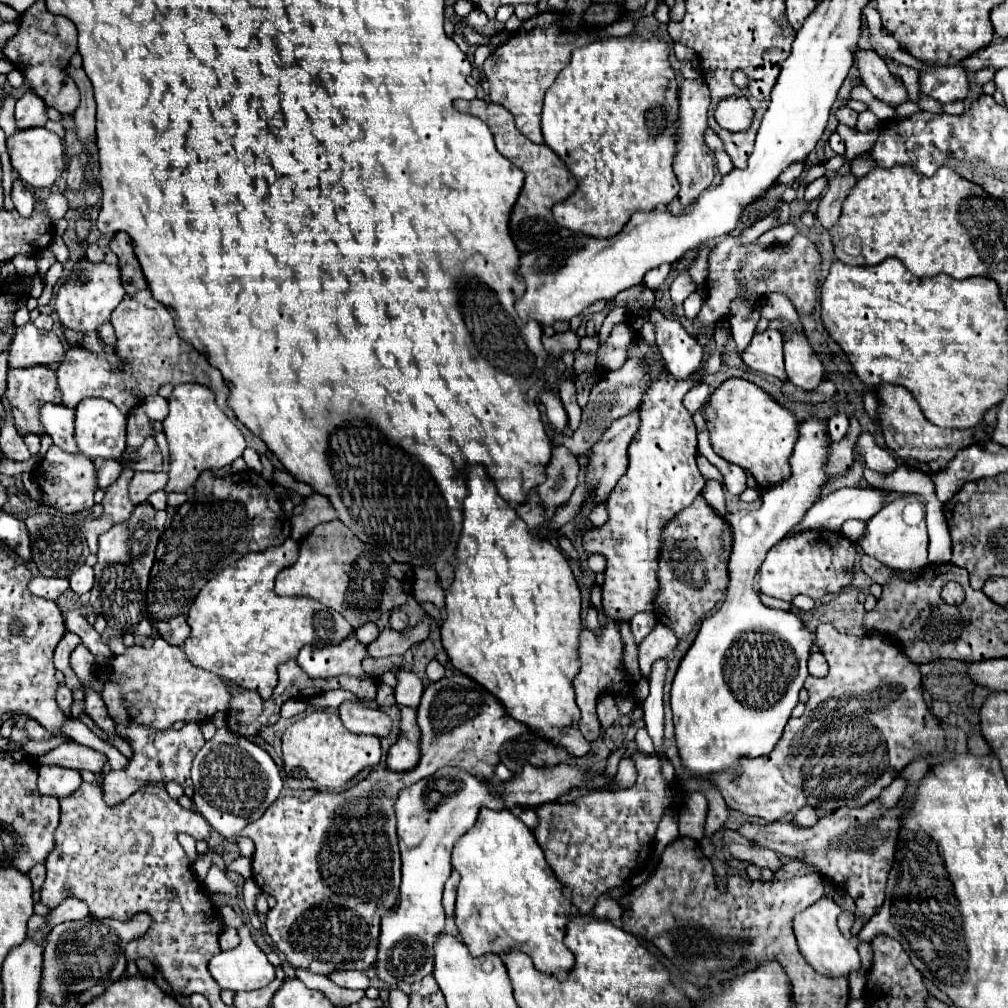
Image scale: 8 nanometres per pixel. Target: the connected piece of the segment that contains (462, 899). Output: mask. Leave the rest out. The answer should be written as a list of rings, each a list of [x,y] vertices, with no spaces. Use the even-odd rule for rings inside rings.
[[[484,808],[474,824],[472,830],[468,830],[460,840],[458,844],[454,846],[454,852],[452,852],[452,868],[456,868],[460,872],[460,886],[458,886],[458,898],[456,898],[456,912],[454,912],[454,920],[456,920],[456,926],[458,926],[458,932],[460,932],[460,938],[462,942],[468,946],[468,950],[472,952],[472,956],[484,956],[484,954],[506,954],[510,950],[520,950],[524,954],[528,954],[536,966],[536,970],[544,972],[544,974],[550,974],[554,976],[556,980],[564,980],[564,976],[570,974],[570,968],[574,966],[574,954],[564,946],[564,936],[566,936],[566,926],[568,926],[568,920],[570,916],[574,914],[572,912],[572,902],[566,898],[566,894],[562,892],[562,884],[558,882],[558,878],[554,876],[552,868],[546,864],[544,860],[544,854],[540,850],[540,846],[536,844],[534,840],[534,834],[530,832],[530,828],[520,820],[516,818],[514,814],[510,814],[510,810],[502,810],[502,812],[494,812],[494,810],[488,810]]]

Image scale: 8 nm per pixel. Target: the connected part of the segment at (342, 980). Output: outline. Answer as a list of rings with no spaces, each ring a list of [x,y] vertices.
[[[336,972],[328,976],[334,984],[338,984],[340,988],[348,988],[348,990],[366,990],[370,986],[370,980],[366,978],[364,972]]]

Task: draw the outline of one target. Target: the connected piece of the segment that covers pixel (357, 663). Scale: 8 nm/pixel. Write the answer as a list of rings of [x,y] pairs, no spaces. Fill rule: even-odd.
[[[352,632],[348,638],[344,638],[344,642],[340,642],[340,646],[304,646],[304,650],[298,654],[298,664],[310,678],[328,678],[340,674],[362,678],[366,675],[362,661],[367,655],[367,647],[360,644]]]

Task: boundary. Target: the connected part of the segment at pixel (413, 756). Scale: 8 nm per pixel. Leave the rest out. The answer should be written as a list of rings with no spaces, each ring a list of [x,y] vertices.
[[[400,706],[400,736],[388,750],[388,768],[394,772],[412,770],[420,758],[420,728],[416,724],[416,710]]]

